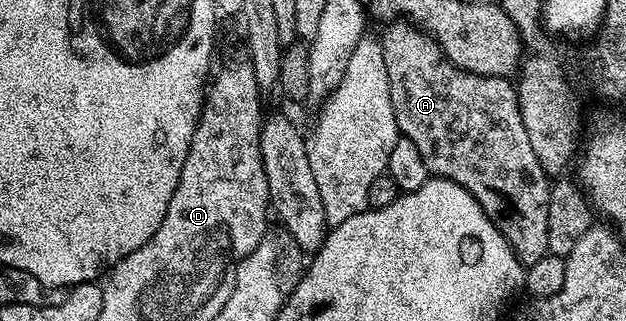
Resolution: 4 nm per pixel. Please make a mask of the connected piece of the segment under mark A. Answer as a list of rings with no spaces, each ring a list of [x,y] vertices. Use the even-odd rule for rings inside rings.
[[[397,19],[387,26],[388,29],[382,36],[380,46],[382,47],[382,59],[386,59],[386,75],[390,79],[390,103],[394,107],[394,119],[400,128],[400,136],[410,139],[414,147],[418,147],[418,152],[422,155],[422,160],[426,162],[429,174],[434,177],[445,177],[470,191],[474,199],[482,207],[482,211],[496,226],[502,231],[502,235],[510,243],[510,247],[516,253],[516,258],[521,265],[527,267],[538,263],[538,259],[549,256],[547,247],[547,201],[550,188],[550,178],[548,172],[538,163],[538,155],[534,155],[534,147],[530,147],[530,135],[526,135],[526,123],[522,123],[522,115],[518,107],[518,95],[516,94],[515,84],[506,77],[483,77],[477,73],[468,73],[460,69],[448,56],[441,51],[439,43],[434,38],[429,37],[422,29],[416,28],[407,19]]]

